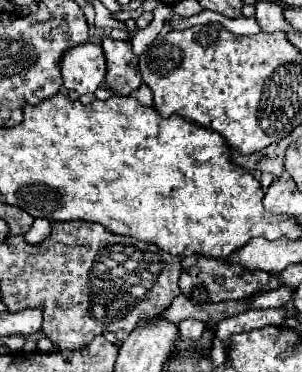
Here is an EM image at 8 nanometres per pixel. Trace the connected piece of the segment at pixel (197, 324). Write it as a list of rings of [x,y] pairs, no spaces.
[[[185,319],[185,321],[181,321],[177,325],[177,329],[179,329],[179,335],[183,339],[193,339],[195,341],[195,339],[199,339],[203,335],[205,323],[203,321],[195,321],[195,319]]]

